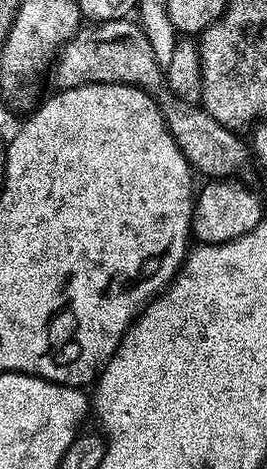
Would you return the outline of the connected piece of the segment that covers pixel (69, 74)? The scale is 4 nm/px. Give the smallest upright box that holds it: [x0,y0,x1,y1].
[49,20,249,178]

